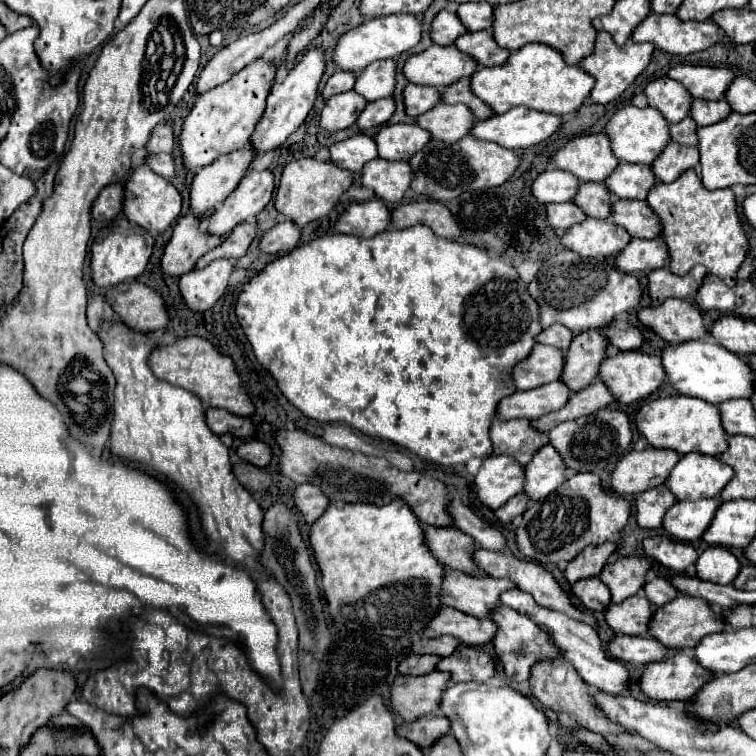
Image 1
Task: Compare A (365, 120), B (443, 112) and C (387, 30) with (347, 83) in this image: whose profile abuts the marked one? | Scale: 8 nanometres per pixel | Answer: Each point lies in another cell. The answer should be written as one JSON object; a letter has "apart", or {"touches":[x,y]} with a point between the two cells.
{"A":"apart","B":"apart","C":{"touches":[348,69]}}

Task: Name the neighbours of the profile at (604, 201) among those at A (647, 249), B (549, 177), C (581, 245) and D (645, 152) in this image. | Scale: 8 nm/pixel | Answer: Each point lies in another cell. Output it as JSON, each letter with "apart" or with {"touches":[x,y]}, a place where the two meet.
{"A":"apart","B":{"touches":[577,191]},"C":{"touches":[598,218]},"D":"apart"}

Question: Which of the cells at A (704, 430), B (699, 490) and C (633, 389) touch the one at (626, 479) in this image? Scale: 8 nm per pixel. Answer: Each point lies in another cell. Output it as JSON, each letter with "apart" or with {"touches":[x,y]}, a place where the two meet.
{"A":{"touches":[667,448]},"B":{"touches":[672,468]},"C":"apart"}

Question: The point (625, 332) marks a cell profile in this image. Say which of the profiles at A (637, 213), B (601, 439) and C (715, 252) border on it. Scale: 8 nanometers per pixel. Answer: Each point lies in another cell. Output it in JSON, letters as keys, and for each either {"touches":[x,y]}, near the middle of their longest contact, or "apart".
{"A":"apart","B":"apart","C":"apart"}

